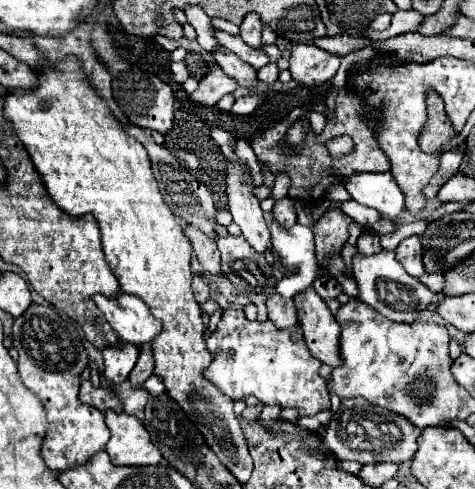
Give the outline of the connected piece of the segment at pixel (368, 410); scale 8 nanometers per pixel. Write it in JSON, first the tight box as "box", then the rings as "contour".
{"box":[323,400,421,464],"contour":[[[341,400],[337,414],[331,418],[327,426],[323,442],[327,442],[329,450],[339,460],[355,460],[359,464],[373,464],[373,462],[399,464],[413,460],[419,446],[417,444],[419,436],[421,430],[395,412],[387,412],[383,408],[371,408],[367,400]]]}

